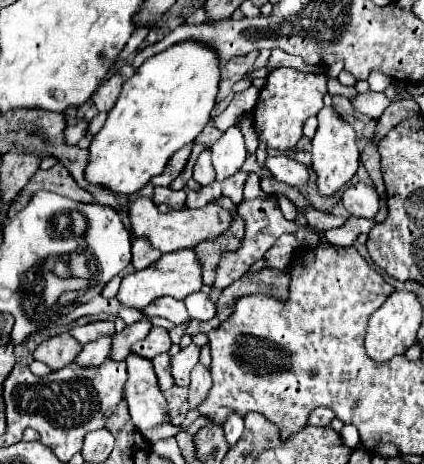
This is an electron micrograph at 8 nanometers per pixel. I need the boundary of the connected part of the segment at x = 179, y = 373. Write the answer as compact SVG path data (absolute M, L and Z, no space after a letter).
M190 344L182 348L176 356L172 356L172 376L178 386L188 386L190 384L190 372L194 364L198 364L200 356L200 346Z

